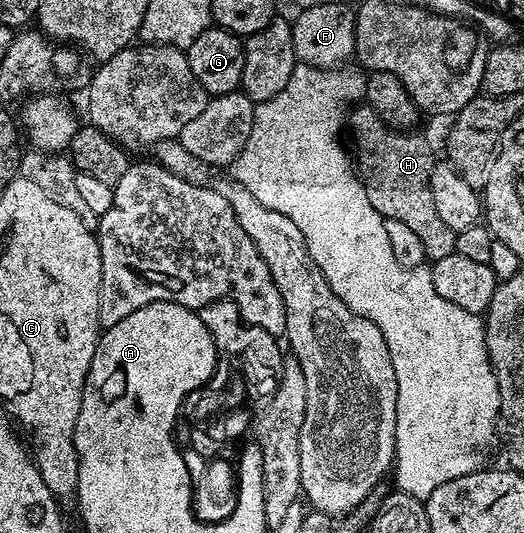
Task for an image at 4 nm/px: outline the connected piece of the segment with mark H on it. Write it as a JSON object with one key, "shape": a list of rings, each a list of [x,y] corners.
{"shape":[[[357,105],[348,112],[348,130],[353,130],[353,143],[357,146],[355,151],[355,170],[361,177],[361,184],[367,189],[367,197],[371,205],[386,219],[403,221],[415,232],[419,241],[423,241],[426,260],[436,261],[443,257],[451,257],[457,249],[457,232],[447,229],[447,224],[439,218],[439,212],[435,210],[435,200],[431,197],[431,189],[435,186],[433,179],[433,151],[429,143],[413,129],[398,129],[386,127],[382,119],[373,112],[368,105]]]}

